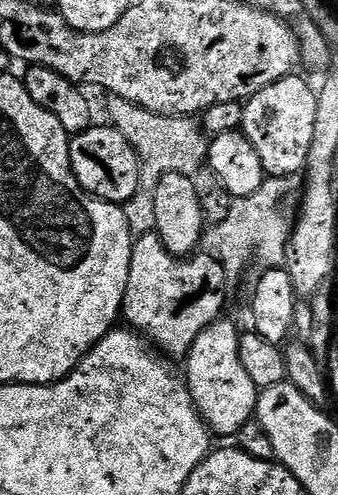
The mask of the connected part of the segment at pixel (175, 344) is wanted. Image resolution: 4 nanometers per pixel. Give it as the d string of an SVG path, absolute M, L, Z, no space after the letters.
M157 232L148 233L137 238L132 247L132 259L128 267L128 287L124 291L121 316L124 321L126 317L125 324L145 338L151 346L156 347L157 352L170 359L175 359L174 357L182 359L190 352L192 343L196 343L198 336L212 322L223 316L222 304L226 301L226 287L228 280L220 262L202 252L178 257L166 250Z

